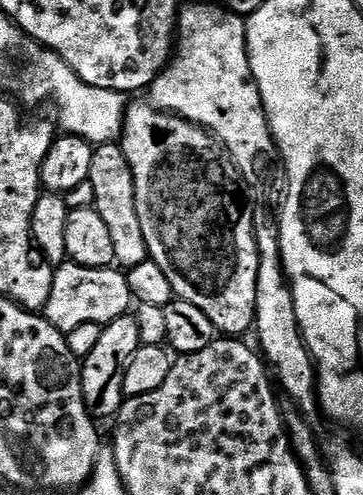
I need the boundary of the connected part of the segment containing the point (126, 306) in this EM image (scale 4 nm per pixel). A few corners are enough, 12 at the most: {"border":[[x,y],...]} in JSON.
{"border":[[55,267],[42,314],[67,336],[103,328],[134,299],[127,273]]}

